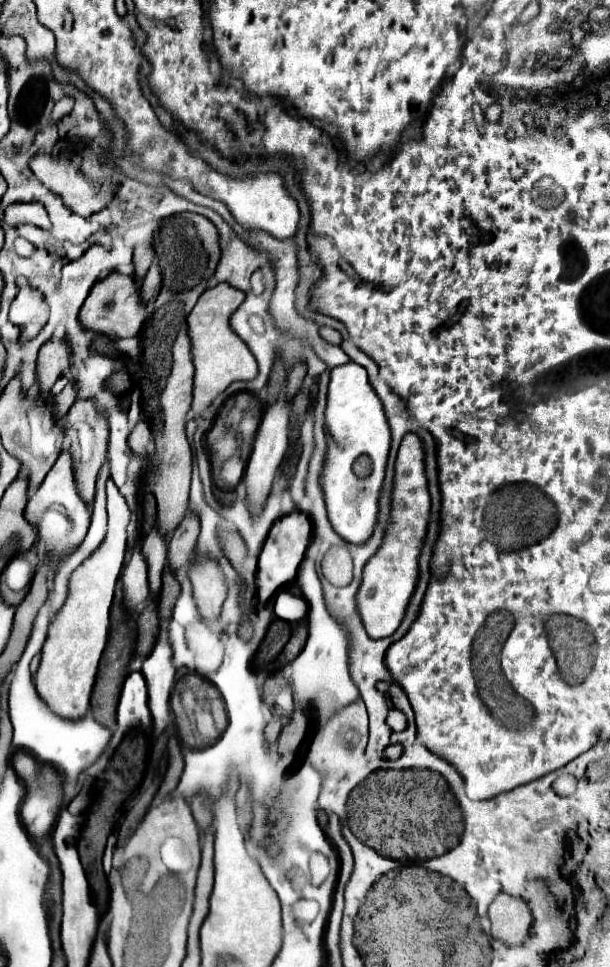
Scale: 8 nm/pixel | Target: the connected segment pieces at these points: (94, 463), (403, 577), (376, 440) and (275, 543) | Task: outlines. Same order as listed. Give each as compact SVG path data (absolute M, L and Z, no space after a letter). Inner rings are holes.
M80 400L68 410L68 414L60 422L62 422L62 430L66 430L66 444L70 446L68 448L70 456L74 458L74 478L78 478L78 494L82 494L82 498L86 498L86 504L90 506L94 500L98 470L106 460L106 442L108 442L106 418L98 412L92 400Z
M406 434L402 444L400 444L396 464L394 464L390 522L386 526L378 554L374 554L374 558L370 558L370 562L366 562L366 566L364 566L362 586L358 588L358 614L362 614L362 624L364 624L366 634L370 634L370 638L390 636L402 622L410 594L414 592L414 586L416 586L416 580L418 580L418 554L420 554L420 546L422 546L424 536L426 536L428 516L430 516L430 496L428 496L428 486L426 486L426 476L424 476L422 442L416 434Z
M346 362L330 370L324 420L326 430L330 432L328 450L322 464L322 492L326 498L326 512L338 536L342 536L346 542L362 544L372 534L376 524L378 494L390 452L390 426L386 422L382 402L372 390L362 366ZM360 454L368 454L372 458L372 474L366 478L356 478L352 472L352 462Z
M292 512L284 518L280 518L268 538L266 538L266 544L262 548L262 554L258 558L258 572L256 572L256 596L258 596L258 606L266 606L270 602L270 598L274 596L274 592L292 582L296 578L296 568L298 564L302 562L302 556L306 552L306 546L308 546L308 538L310 538L310 532L312 532L312 526L310 526L310 520L306 514L302 512Z

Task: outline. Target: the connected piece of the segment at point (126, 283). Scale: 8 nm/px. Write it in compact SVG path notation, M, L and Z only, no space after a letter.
M112 272L92 286L86 302L82 304L78 320L82 322L84 328L88 328L92 332L100 332L100 334L108 336L110 340L118 340L118 338L136 336L142 328L146 314L148 314L148 310L146 310L146 306L140 304L140 292L138 292L138 284L134 282L134 278Z

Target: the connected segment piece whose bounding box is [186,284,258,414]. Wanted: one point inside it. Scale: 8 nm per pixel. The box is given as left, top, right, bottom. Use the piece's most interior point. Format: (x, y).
(220, 357)

